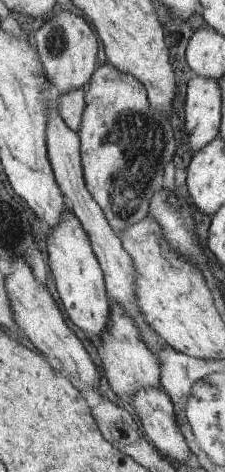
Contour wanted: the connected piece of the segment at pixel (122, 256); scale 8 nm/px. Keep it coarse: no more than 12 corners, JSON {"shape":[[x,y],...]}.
{"shape":[[48,105],[56,181],[105,274],[111,302],[138,323],[155,355],[163,340],[137,301],[137,271],[86,186],[79,133]]}

